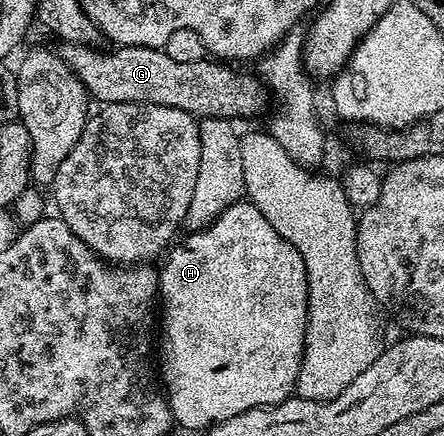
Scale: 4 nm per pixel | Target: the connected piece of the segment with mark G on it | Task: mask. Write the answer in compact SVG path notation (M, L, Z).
M76 44L61 49L60 55L68 67L74 72L93 99L102 104L155 104L156 106L172 106L176 110L184 110L196 118L224 118L234 122L245 116L258 116L268 104L268 89L257 75L249 76L246 72L237 72L237 67L214 58L200 62L175 62L160 48L144 46L114 46L111 52L101 52L101 47L88 44Z

